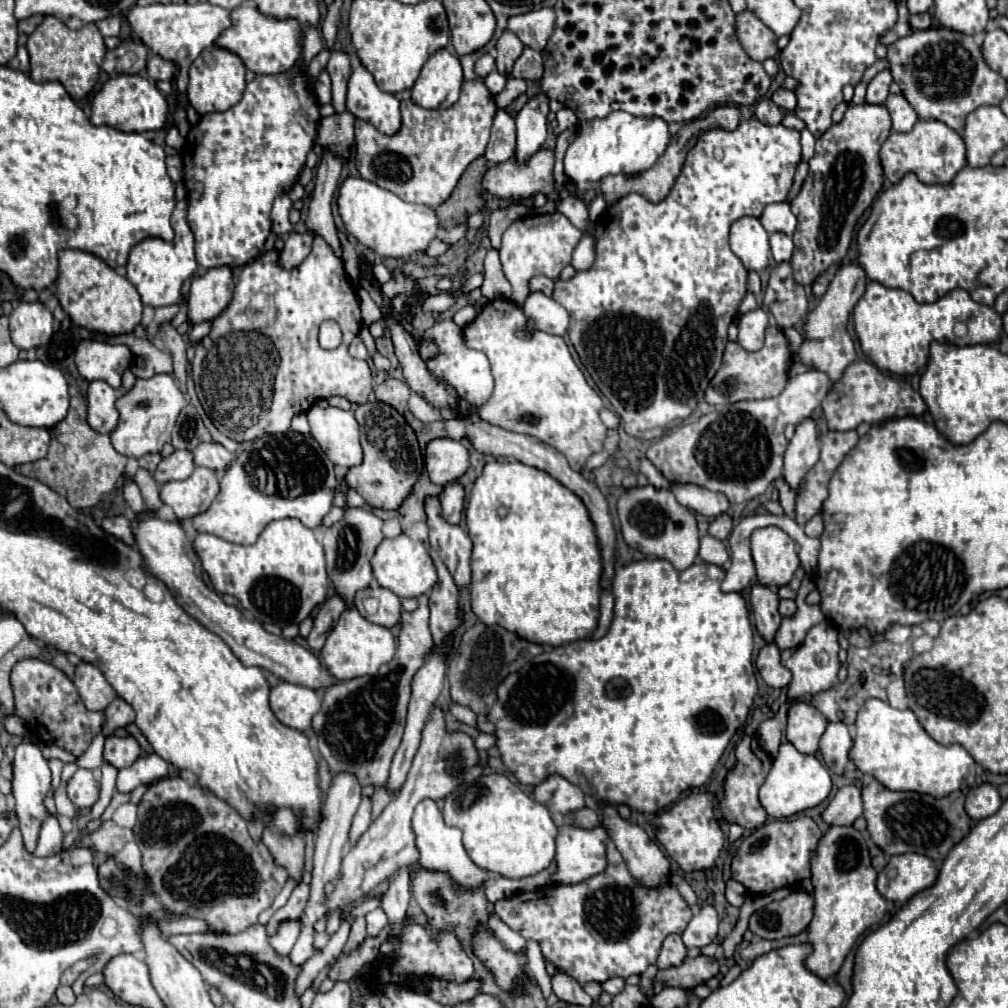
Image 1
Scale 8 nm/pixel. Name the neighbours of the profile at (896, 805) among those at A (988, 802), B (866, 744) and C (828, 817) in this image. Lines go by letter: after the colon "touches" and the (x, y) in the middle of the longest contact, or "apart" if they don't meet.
A: touches (965, 809)
B: touches (917, 791)
C: touches (862, 801)

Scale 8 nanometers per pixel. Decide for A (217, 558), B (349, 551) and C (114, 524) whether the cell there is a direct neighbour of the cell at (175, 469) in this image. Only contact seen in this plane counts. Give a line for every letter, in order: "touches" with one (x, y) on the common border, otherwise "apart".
A: apart
B: apart
C: apart

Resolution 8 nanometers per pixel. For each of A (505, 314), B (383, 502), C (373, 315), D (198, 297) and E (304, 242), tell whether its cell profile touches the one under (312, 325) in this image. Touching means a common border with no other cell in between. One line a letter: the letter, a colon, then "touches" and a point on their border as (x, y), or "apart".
A: apart
B: touches (364, 402)
C: touches (360, 307)
D: touches (229, 301)
E: touches (300, 262)

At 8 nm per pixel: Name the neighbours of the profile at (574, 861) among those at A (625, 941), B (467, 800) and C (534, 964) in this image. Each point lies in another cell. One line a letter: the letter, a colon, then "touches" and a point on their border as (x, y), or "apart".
A: touches (588, 876)
B: touches (554, 842)
C: apart

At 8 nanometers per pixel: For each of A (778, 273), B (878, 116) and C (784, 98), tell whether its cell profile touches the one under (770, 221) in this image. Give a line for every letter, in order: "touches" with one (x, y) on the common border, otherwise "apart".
A: apart
B: touches (795, 216)
C: apart

